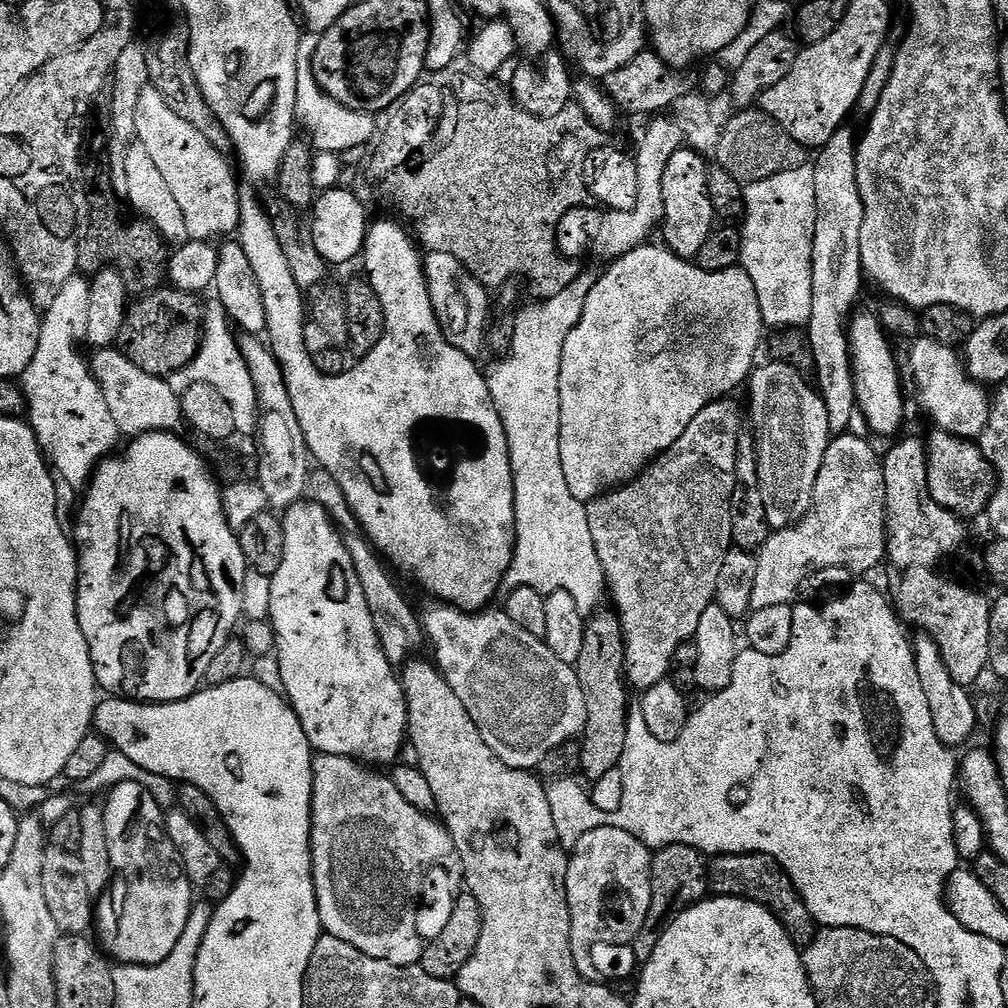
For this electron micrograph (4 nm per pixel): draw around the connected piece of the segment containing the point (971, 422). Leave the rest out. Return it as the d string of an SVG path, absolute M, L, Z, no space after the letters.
M916 338L909 344L912 345L908 348L908 372L916 383L920 404L936 423L935 427L962 440L978 438L988 421L990 407L990 396L984 393L987 392L985 385L969 377L961 353L955 347L927 338Z

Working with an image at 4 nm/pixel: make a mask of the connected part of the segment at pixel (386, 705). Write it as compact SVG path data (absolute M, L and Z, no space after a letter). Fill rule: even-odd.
M311 498L298 501L294 506L283 509L284 537L286 538L286 550L282 554L282 566L278 566L278 574L271 576L272 589L270 590L269 617L272 628L276 632L275 658L281 666L282 681L285 686L282 689L297 718L302 722L302 730L317 753L325 756L350 756L368 766L380 766L376 764L392 764L400 756L400 751L406 748L408 734L408 703L404 700L404 689L399 679L392 680L394 666L386 658L382 650L382 642L374 630L374 618L370 614L370 606L367 605L366 595L363 594L362 582L358 580L358 574L354 568L354 562L348 552L345 538L336 533L332 520L326 509L320 504L315 504Z

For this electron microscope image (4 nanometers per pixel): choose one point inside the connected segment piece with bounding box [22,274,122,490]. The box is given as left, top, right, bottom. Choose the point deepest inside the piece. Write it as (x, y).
(72, 423)

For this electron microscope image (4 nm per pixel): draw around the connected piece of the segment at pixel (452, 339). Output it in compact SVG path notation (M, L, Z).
M428 252L423 257L423 262L431 305L434 306L435 316L439 320L444 337L456 349L462 350L472 359L477 359L484 346L484 334L490 310L488 290L482 287L468 268L452 254Z

